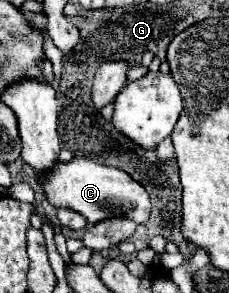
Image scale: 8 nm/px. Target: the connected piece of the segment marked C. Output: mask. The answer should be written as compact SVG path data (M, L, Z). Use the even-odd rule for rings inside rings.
M72 157L68 163L54 163L54 167L38 177L38 185L42 187L50 205L56 209L68 207L80 213L90 225L118 215L122 217L122 213L134 223L146 223L150 217L150 197L138 181L134 181L122 169L100 165L88 157ZM114 205L118 205L118 209L114 209Z

